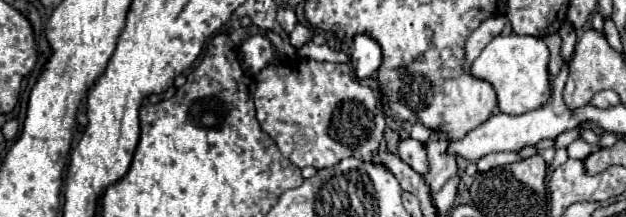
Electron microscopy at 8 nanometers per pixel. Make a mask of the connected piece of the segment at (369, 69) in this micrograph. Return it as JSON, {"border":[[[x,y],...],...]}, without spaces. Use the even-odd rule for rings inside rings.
{"border":[[[357,35],[353,39],[351,67],[357,79],[369,79],[381,65],[381,47],[369,35]]]}

